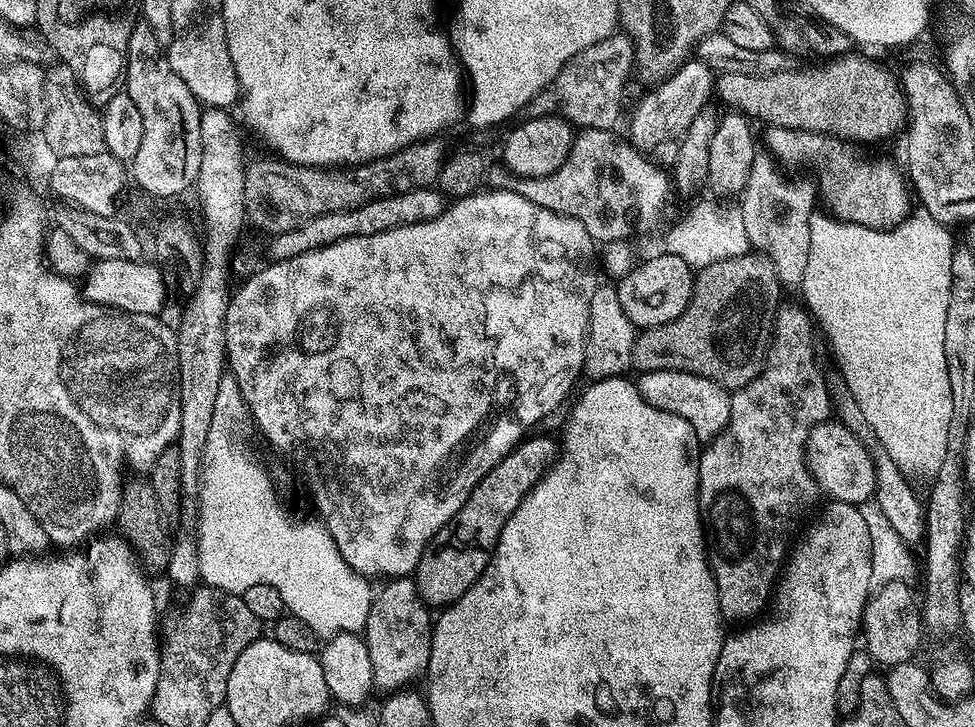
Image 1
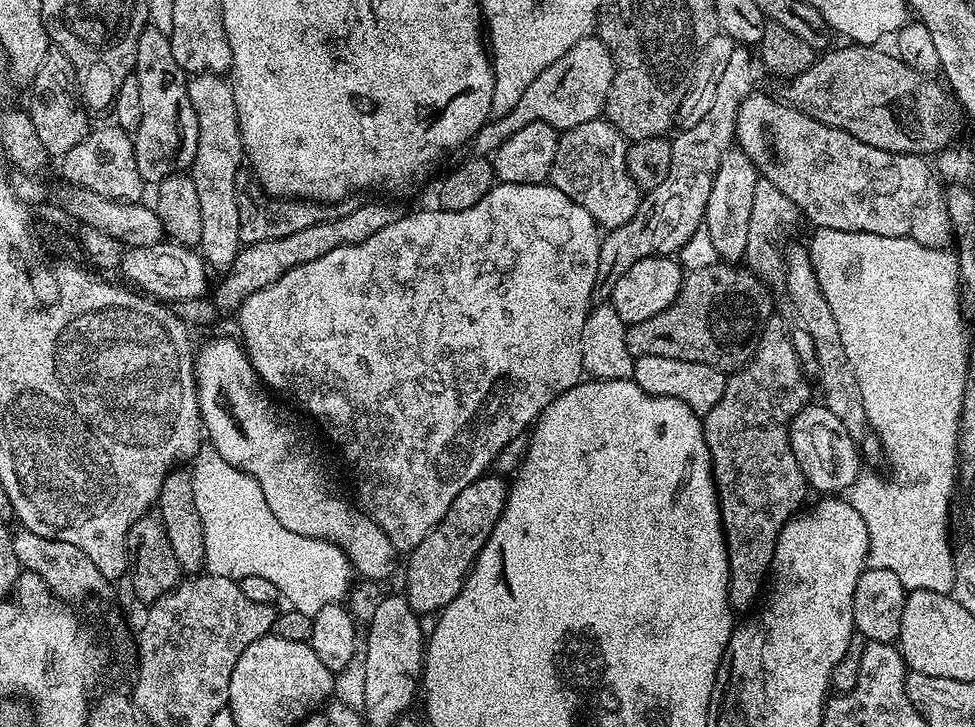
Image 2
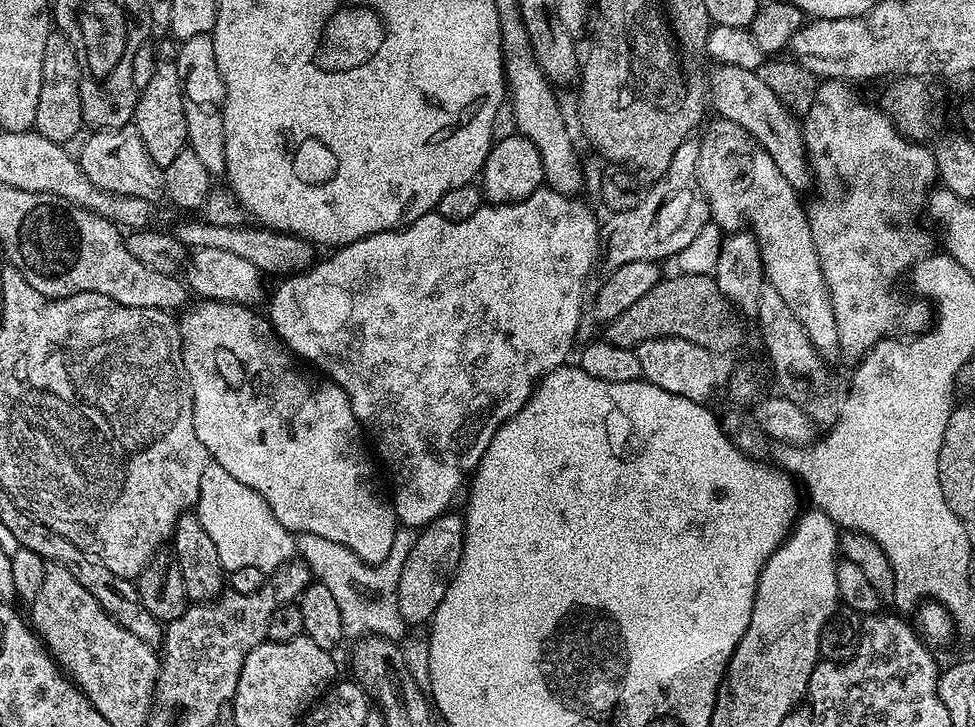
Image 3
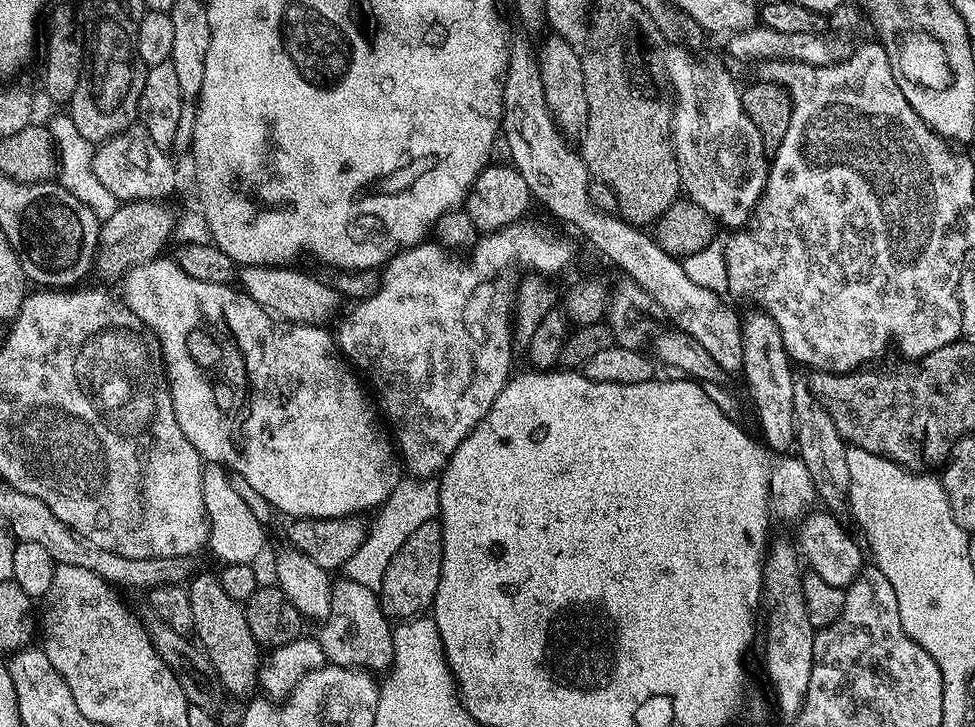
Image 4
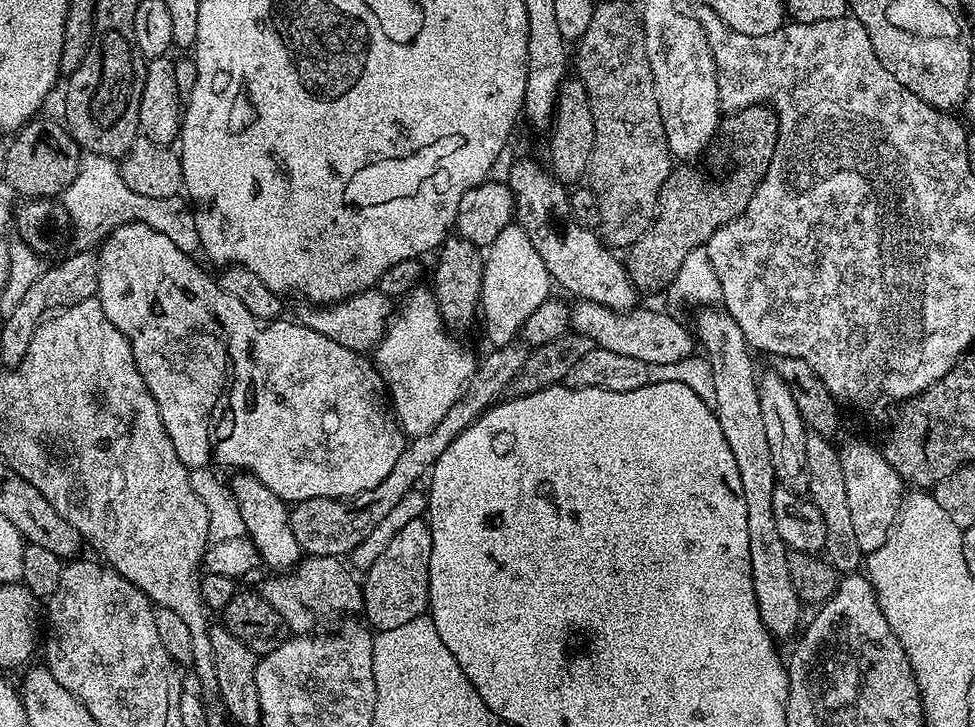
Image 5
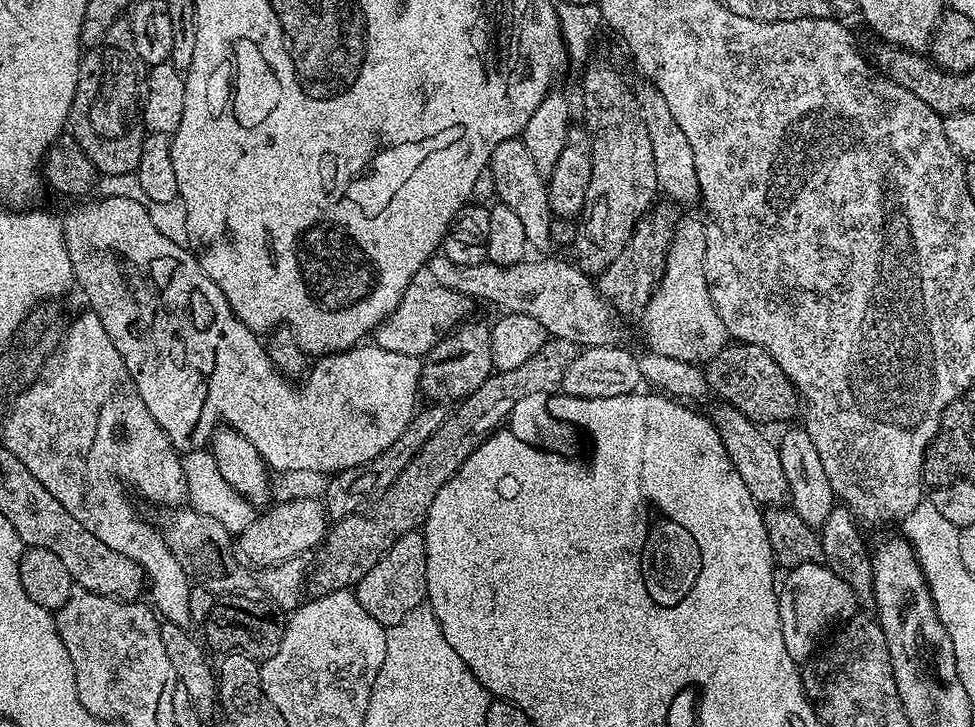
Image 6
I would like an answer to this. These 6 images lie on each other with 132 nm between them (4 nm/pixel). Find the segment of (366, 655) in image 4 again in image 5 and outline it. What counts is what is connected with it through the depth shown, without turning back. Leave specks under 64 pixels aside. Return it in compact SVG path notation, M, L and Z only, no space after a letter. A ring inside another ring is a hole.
M309 555L301 559L295 570L269 575L269 580L258 588L258 594L270 602L274 610L278 610L289 633L312 634L320 629L331 629L328 627L339 616L344 616L347 612L359 613L364 607L361 581L355 580L348 573L349 565L343 563L345 561L340 558Z

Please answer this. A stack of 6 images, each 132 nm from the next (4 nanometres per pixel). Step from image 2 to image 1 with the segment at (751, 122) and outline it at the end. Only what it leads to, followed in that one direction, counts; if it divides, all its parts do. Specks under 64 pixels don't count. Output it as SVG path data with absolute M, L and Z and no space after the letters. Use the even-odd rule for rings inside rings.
M773 127L767 132L767 149L779 161L800 164L805 160L820 167L824 175L823 199L825 196L832 203L831 213L839 219L867 228L893 228L907 215L901 169L899 172L892 164L857 164L846 153L840 152L841 145L830 135Z

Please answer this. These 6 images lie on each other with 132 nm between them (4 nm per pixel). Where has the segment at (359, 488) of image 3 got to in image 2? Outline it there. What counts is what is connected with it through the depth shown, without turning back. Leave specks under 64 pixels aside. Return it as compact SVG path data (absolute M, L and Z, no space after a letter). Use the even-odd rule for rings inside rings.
M220 336L217 340L212 340L209 344L204 344L200 348L200 353L194 356L194 379L196 381L196 397L200 403L200 423L203 431L206 433L207 443L214 450L218 450L218 454L222 454L222 458L226 458L226 462L230 462L230 466L234 466L238 470L242 470L246 474L250 474L250 478L254 478L254 482L258 482L258 486L262 486L262 494L266 498L266 506L270 506L270 514L274 514L274 518L278 518L278 522L282 522L282 526L286 526L286 530L290 530L294 534L302 534L306 538L318 538L319 540L328 540L332 544L337 544L348 556L348 563L352 565L357 573L360 572L365 581L368 582L385 582L396 572L396 559L398 553L396 548L388 538L384 531L377 526L369 516L364 515L363 511L357 510L355 507L348 508L348 504L328 485L328 476L320 469L320 464L304 449L304 444L300 441L300 436L288 424L280 421L280 416L276 413L276 408L272 405L273 397L269 395L263 384L260 382L260 375L254 370L252 363L248 361L248 356L244 352L243 343L239 339L231 340L228 336Z

